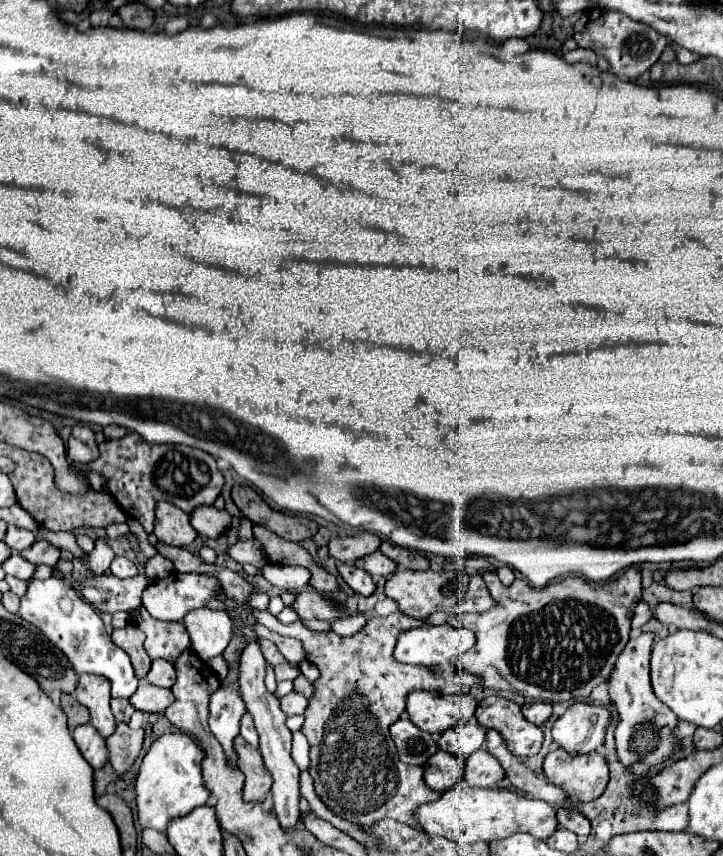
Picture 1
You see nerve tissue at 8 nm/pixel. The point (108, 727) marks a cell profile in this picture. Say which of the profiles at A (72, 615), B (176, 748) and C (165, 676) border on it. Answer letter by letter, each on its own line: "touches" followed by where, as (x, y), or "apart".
A: touches (104, 677)
B: apart
C: apart

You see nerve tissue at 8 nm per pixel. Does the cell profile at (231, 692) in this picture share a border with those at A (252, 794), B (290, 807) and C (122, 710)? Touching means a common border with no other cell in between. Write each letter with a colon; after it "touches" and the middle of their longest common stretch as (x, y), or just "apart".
A: touches (236, 754)
B: touches (239, 689)
C: apart

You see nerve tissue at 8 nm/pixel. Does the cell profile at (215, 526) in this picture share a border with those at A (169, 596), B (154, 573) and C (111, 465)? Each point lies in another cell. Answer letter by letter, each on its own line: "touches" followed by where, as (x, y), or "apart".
A: apart
B: apart
C: touches (200, 506)

